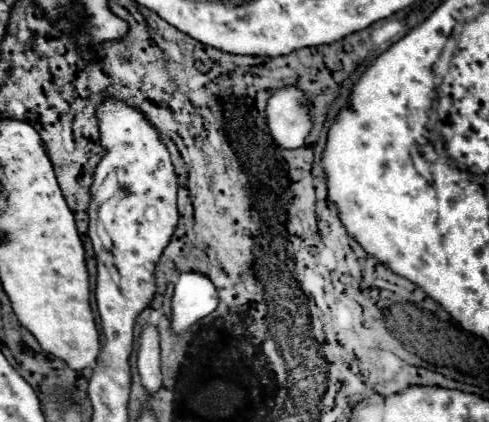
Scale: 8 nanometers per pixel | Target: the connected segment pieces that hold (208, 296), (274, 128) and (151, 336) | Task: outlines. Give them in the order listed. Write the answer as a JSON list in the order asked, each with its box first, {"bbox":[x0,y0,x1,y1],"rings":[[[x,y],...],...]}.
[{"bbox":[171,272,219,334],"rings":[[[185,272],[179,276],[173,294],[173,322],[171,328],[179,334],[197,320],[211,314],[219,304],[215,284],[201,272]]]},{"bbox":[267,86,311,150],"rings":[[[295,86],[281,88],[271,96],[267,104],[267,130],[279,148],[293,150],[293,148],[303,146],[303,140],[311,130],[311,120],[307,116],[307,108],[303,106],[303,92],[299,88]]]},{"bbox":[139,326,161,394],"rings":[[[145,326],[141,332],[139,348],[139,376],[147,394],[155,394],[161,388],[161,368],[159,368],[159,336],[155,326]]]}]

